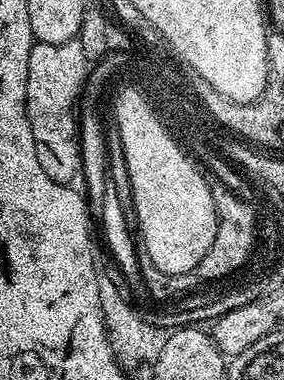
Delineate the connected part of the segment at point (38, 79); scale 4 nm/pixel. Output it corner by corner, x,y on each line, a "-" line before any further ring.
78,38
64,43
32,42
27,74
27,116
37,145
41,169
58,183
74,184
80,178
83,155
79,151
79,124
76,108
88,86
89,60

